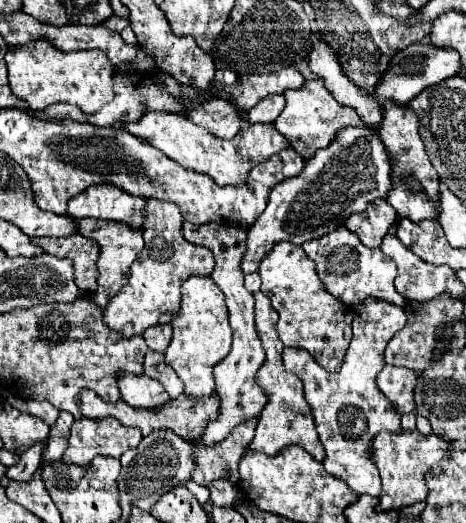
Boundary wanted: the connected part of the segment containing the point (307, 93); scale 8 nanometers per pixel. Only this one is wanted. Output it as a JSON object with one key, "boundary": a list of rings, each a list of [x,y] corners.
{"boundary":[[[322,79],[306,81],[300,89],[286,91],[284,97],[286,97],[286,107],[280,113],[280,117],[274,121],[274,127],[290,141],[292,149],[304,161],[312,159],[318,149],[328,147],[336,139],[336,133],[340,129],[356,127],[362,123],[358,113],[354,113],[354,109],[342,107],[340,103],[336,103],[336,99],[332,99],[332,95],[330,95],[330,91],[326,91]]]}

